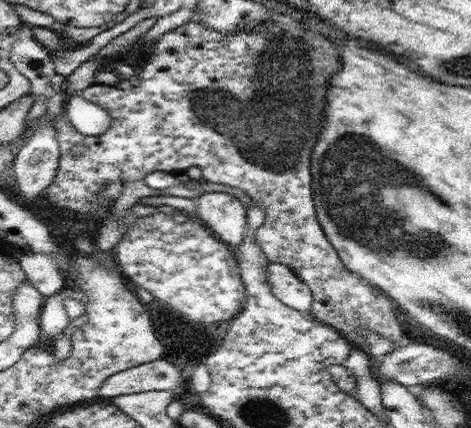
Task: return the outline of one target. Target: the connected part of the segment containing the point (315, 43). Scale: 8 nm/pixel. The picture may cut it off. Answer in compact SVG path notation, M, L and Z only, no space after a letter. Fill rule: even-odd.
M188 21L186 25L162 35L152 49L154 53L150 63L142 67L138 85L132 85L132 89L124 91L94 83L80 93L86 101L100 105L108 113L110 127L104 135L84 137L76 133L66 113L56 117L54 135L60 147L58 177L40 197L60 211L102 219L110 211L104 195L100 195L104 185L114 181L122 185L126 181L144 181L152 171L174 175L186 173L190 167L200 167L204 183L238 187L266 211L266 221L256 229L256 245L270 263L284 263L312 291L312 309L308 315L326 323L328 327L334 327L350 345L364 351L368 349L368 341L358 335L358 329L376 331L376 335L398 343L402 331L394 319L390 297L342 265L316 217L308 165L318 137L316 129L320 129L324 121L322 111L326 105L330 75L340 67L336 45L320 35L306 37L304 43L302 29L288 33L288 27L282 23L252 29L250 33L220 35L198 21ZM74 145L82 145L84 151L80 155L72 155L70 149Z

